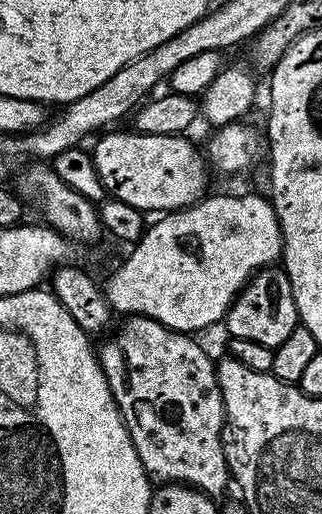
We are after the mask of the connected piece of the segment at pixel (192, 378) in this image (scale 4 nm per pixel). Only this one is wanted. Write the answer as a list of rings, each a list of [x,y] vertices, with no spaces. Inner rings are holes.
[[[140,314],[127,316],[122,319],[123,322],[110,335],[111,339],[102,347],[98,347],[99,363],[105,372],[105,380],[109,384],[109,392],[113,392],[113,400],[117,404],[117,408],[123,417],[125,428],[129,432],[129,436],[133,440],[133,448],[137,448],[137,456],[141,460],[141,464],[145,468],[147,477],[159,484],[186,484],[192,486],[194,490],[208,496],[216,496],[215,494],[223,494],[227,490],[227,482],[229,486],[229,471],[227,469],[227,457],[223,451],[223,424],[225,415],[223,413],[223,397],[221,396],[221,388],[217,380],[217,372],[215,371],[216,363],[211,362],[209,355],[203,351],[203,346],[190,334],[183,334],[179,330],[170,330],[165,328],[157,320],[146,318]]]

